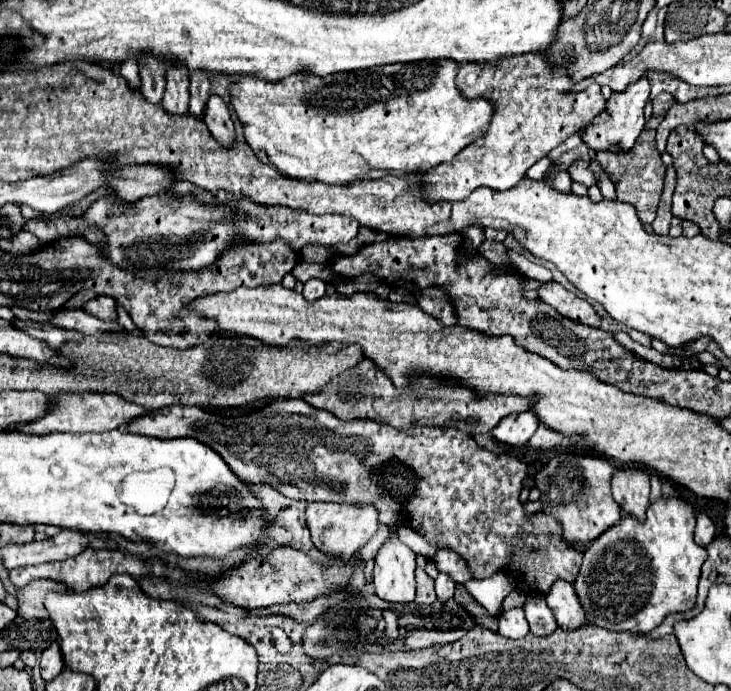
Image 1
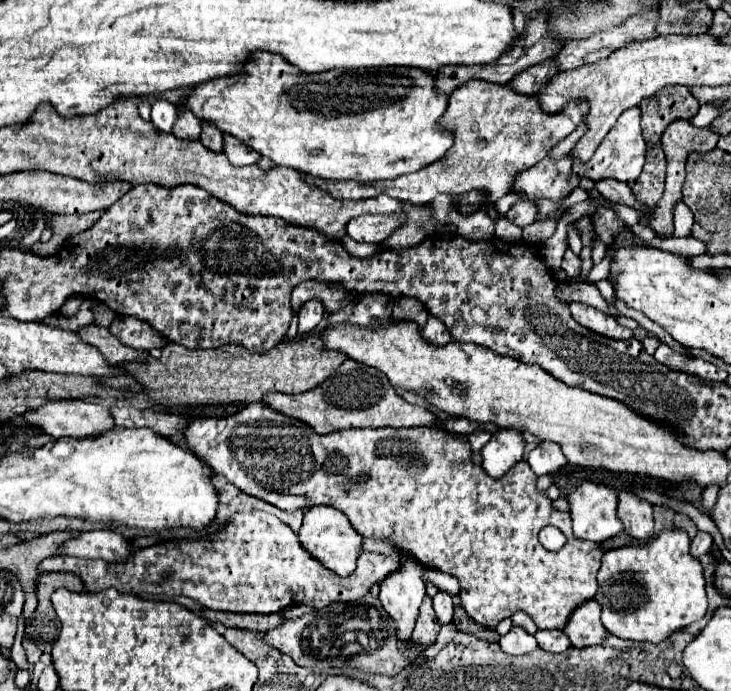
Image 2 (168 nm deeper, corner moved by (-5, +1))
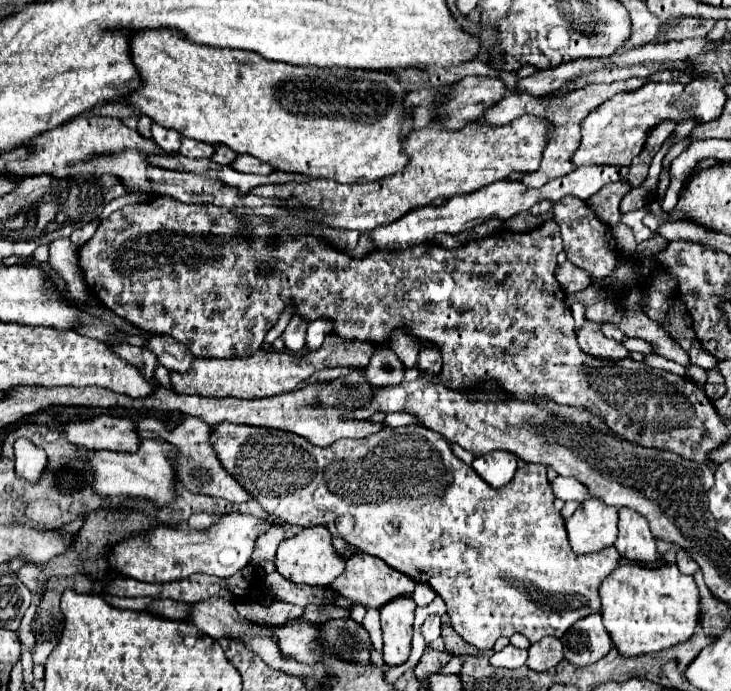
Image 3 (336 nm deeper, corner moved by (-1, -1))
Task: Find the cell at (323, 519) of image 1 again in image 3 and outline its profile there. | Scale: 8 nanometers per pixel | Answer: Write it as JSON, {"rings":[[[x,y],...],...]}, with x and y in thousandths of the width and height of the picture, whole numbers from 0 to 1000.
{"rings":[[[430,763],[430,766],[416,766],[410,774],[389,780],[378,797],[378,826],[405,844],[405,847],[438,847],[438,849],[449,849],[454,847],[454,841],[468,832],[468,826],[473,823],[471,809],[462,809],[462,803],[457,800],[454,783],[451,783],[451,771],[446,768],[446,763]]]}

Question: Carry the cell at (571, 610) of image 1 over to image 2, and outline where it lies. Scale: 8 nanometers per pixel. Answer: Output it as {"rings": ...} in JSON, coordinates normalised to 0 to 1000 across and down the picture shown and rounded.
{"rings":[[[813,867],[793,873],[780,887],[780,896],[774,899],[769,913],[777,919],[777,925],[785,936],[818,933],[826,928],[826,922],[832,916],[821,899],[821,876]]]}

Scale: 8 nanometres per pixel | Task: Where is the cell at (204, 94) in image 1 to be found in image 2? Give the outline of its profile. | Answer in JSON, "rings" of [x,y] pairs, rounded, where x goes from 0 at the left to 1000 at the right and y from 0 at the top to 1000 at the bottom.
{"rings":[[[276,175],[274,204],[290,219],[304,219],[304,190],[295,181],[290,181],[287,175]]]}

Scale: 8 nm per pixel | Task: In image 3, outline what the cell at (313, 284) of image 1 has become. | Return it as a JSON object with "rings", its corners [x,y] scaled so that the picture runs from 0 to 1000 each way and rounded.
{"rings":[[[402,459],[394,473],[389,476],[386,482],[386,493],[389,493],[389,502],[397,508],[397,511],[408,511],[416,505],[416,496],[419,496],[419,473],[421,467]]]}

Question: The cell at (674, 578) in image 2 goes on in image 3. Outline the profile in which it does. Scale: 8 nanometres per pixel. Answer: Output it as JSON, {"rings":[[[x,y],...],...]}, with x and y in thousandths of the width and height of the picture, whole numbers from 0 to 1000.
{"rings":[[[851,815],[851,821],[824,844],[821,867],[826,907],[851,951],[873,951],[936,931],[955,904],[958,861],[952,844],[947,832],[933,832],[925,818],[892,823],[870,815]]]}

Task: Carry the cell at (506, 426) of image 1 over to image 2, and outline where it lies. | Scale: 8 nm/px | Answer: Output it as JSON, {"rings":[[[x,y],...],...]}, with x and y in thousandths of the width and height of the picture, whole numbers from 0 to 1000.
{"rings":[[[681,621],[659,650],[659,676],[673,690],[687,690],[717,661],[717,632],[709,621]]]}

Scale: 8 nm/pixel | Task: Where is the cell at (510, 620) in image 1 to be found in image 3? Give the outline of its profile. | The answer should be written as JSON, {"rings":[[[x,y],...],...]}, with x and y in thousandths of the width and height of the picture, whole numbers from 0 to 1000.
{"rings":[[[700,933],[689,936],[684,945],[670,948],[670,962],[673,965],[684,965],[684,968],[709,968],[720,959],[720,942],[717,939],[706,939]]]}

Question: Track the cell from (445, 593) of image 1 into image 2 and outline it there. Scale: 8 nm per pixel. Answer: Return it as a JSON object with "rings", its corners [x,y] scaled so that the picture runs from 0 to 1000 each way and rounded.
{"rings":[[[599,855],[594,861],[594,884],[596,884],[596,893],[605,904],[616,902],[618,899],[618,887],[621,887],[621,870],[618,870],[618,861],[610,858],[610,855]]]}

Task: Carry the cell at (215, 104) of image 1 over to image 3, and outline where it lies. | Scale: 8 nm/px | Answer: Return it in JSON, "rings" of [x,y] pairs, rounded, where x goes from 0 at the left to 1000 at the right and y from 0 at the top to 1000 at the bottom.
{"rings":[[[326,224],[323,236],[320,236],[320,245],[328,247],[328,250],[350,250],[350,253],[369,253],[375,250],[378,245],[369,242],[367,236],[345,227],[345,224]]]}

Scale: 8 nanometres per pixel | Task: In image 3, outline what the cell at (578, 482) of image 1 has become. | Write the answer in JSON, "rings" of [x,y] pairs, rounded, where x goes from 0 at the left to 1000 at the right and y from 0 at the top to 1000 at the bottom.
{"rings":[[[802,722],[788,742],[774,751],[780,789],[788,800],[804,803],[840,789],[845,771],[845,737],[818,722]]]}

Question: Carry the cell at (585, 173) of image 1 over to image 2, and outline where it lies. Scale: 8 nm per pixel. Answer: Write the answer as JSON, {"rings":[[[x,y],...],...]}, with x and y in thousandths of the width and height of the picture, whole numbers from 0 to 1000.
{"rings":[[[821,259],[821,262],[813,262],[813,271],[821,276],[821,282],[826,282],[832,291],[843,291],[843,294],[854,294],[859,300],[867,300],[867,302],[876,302],[881,308],[889,308],[886,302],[878,302],[878,297],[873,300],[873,294],[867,291],[867,282],[865,282],[865,274],[851,265],[851,262],[840,262],[840,259]]]}

